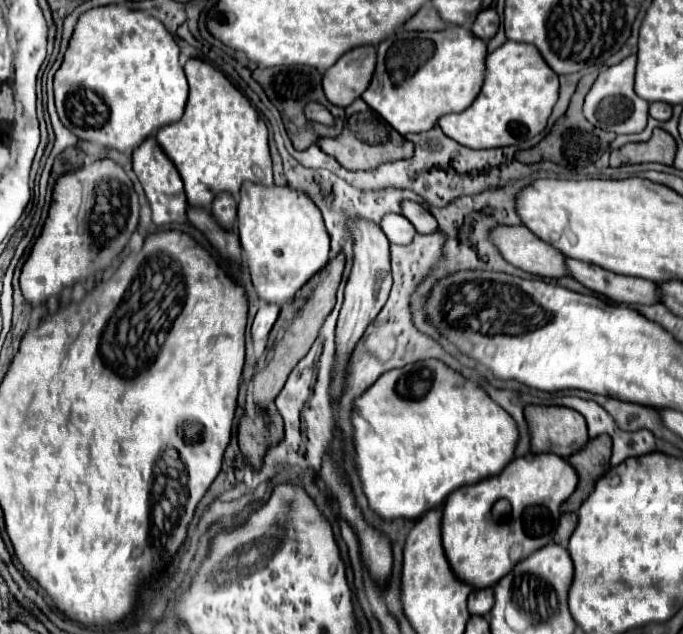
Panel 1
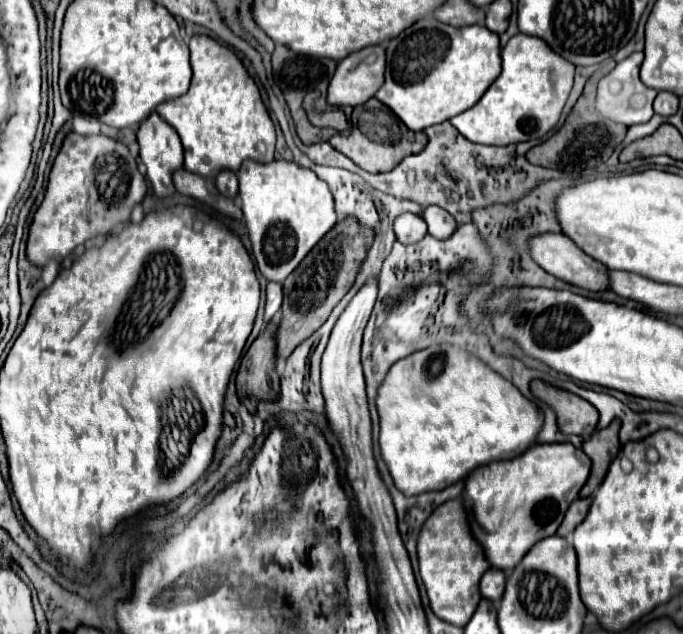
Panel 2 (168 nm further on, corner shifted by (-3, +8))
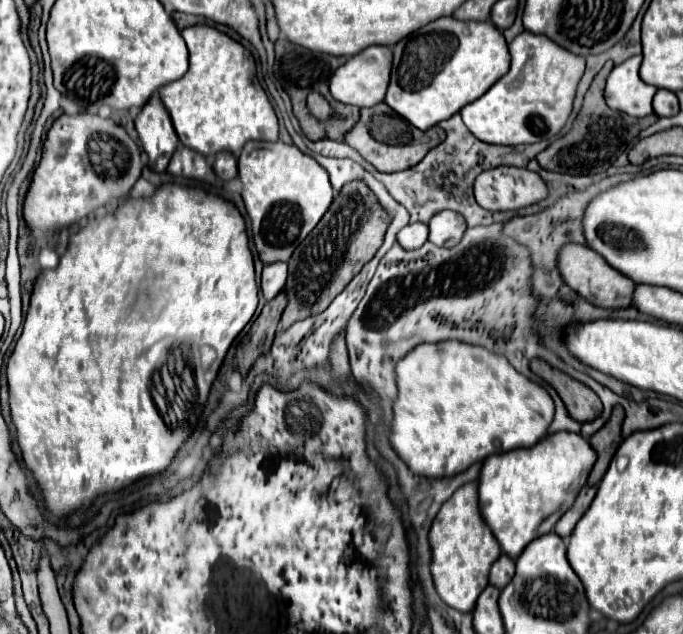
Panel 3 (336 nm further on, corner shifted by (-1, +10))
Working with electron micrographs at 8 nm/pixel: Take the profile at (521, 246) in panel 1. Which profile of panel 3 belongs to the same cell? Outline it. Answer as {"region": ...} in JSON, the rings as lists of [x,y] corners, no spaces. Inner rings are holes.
{"region":[[[563,244],[557,254],[557,268],[561,278],[567,286],[571,286],[577,294],[581,294],[585,300],[589,300],[595,306],[603,308],[625,308],[631,306],[631,294],[635,290],[635,282],[631,282],[627,276],[611,268],[603,256],[593,252],[589,246],[583,244]]]}

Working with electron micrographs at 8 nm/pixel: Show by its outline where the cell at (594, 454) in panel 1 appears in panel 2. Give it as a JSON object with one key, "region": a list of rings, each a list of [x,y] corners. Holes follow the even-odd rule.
{"region":[[[613,420],[607,428],[603,428],[601,432],[593,432],[585,442],[583,442],[583,452],[591,458],[593,462],[593,468],[591,468],[591,474],[589,474],[589,480],[587,484],[581,488],[581,494],[579,496],[591,496],[599,484],[603,482],[607,470],[609,470],[609,464],[615,460],[615,456],[619,454],[619,426],[621,422],[619,420]]]}

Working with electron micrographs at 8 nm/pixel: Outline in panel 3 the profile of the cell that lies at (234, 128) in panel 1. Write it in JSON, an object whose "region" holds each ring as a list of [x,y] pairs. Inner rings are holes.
{"region":[[[209,26],[185,28],[183,38],[189,48],[189,70],[181,80],[159,88],[181,144],[211,162],[223,150],[239,154],[251,140],[277,142],[277,116],[257,80],[253,56],[239,42]]]}

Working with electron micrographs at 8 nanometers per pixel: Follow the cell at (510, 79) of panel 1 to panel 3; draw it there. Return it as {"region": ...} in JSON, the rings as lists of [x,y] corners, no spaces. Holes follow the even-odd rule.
{"region":[[[521,32],[509,44],[511,68],[497,80],[487,94],[461,108],[463,124],[487,144],[533,144],[557,136],[565,126],[575,98],[577,84],[585,70],[585,58],[559,48],[547,36]]]}

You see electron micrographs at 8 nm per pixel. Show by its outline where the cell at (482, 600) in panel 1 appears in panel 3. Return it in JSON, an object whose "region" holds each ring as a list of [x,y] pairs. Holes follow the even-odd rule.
{"region":[[[499,556],[493,564],[491,564],[491,570],[489,570],[489,584],[495,586],[495,588],[505,588],[509,584],[509,580],[513,578],[515,574],[515,562],[509,558],[509,556]]]}

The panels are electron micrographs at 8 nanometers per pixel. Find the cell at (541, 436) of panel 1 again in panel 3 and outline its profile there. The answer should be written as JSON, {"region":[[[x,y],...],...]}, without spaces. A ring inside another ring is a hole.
{"region":[[[533,360],[531,372],[557,390],[557,394],[561,396],[561,400],[573,420],[583,424],[583,422],[595,420],[601,414],[601,410],[603,410],[601,400],[597,398],[597,394],[593,390],[589,390],[581,382],[549,368],[543,360]]]}

